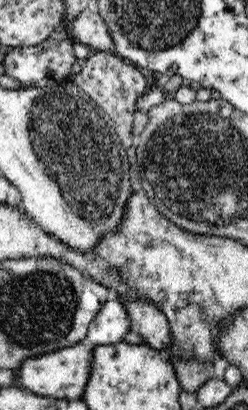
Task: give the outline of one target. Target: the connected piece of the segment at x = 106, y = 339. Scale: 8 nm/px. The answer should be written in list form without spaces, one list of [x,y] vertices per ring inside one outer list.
[[[110,298],[97,311],[87,333],[87,342],[91,345],[109,345],[123,342],[125,336],[131,332],[131,319],[122,301]]]

